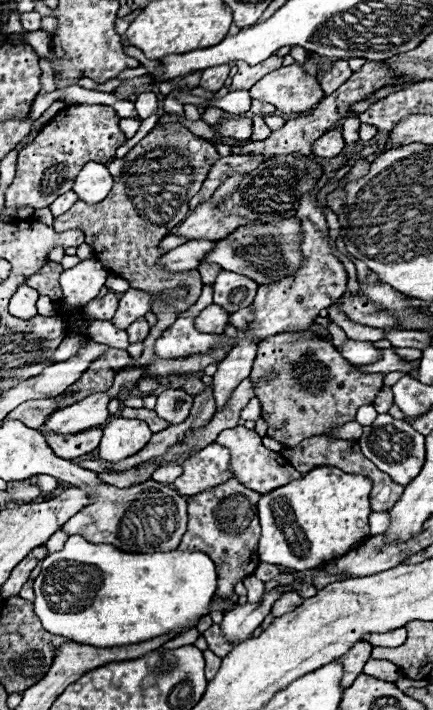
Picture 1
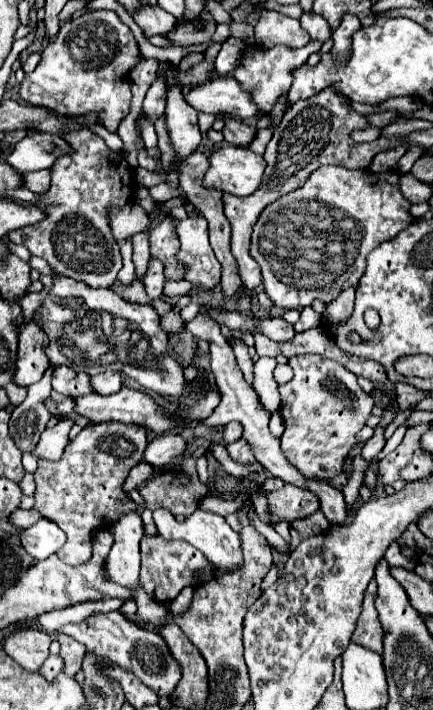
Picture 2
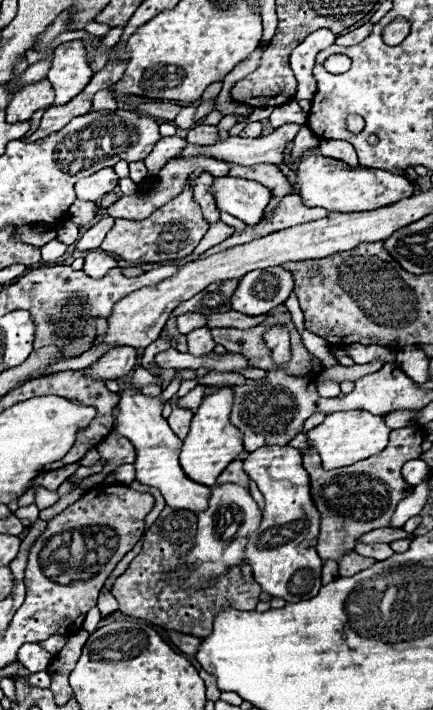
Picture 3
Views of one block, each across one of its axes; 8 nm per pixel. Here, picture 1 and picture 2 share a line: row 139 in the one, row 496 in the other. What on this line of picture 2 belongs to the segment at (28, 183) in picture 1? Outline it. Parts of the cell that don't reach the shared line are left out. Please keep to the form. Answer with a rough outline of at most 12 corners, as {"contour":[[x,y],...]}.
{"contour":[[90,424],[60,462],[38,460],[34,508],[66,532],[70,566],[92,532],[136,510],[122,484],[142,426]]}

